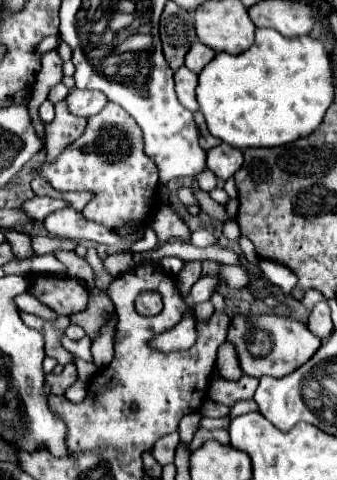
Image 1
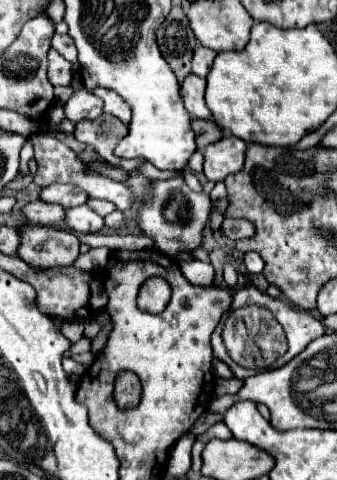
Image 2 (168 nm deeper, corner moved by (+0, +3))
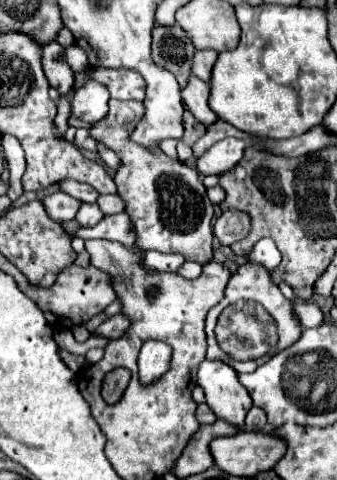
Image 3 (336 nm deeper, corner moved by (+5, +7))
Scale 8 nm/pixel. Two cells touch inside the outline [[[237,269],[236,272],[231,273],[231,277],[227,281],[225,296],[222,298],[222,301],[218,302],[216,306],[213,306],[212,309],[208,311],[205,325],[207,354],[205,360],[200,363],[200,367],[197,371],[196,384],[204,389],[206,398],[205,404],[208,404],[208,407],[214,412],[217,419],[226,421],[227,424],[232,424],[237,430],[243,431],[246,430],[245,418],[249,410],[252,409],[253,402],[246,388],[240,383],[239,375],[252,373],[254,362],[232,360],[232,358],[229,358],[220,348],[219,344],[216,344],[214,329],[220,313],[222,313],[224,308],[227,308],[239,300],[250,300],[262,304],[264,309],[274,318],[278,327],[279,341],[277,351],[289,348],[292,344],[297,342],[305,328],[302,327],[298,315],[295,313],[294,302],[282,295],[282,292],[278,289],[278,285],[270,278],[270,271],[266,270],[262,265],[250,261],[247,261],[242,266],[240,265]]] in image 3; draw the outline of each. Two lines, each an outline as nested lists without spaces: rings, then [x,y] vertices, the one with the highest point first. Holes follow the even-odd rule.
[[[247,261],[242,266],[240,265],[237,269],[238,270],[236,270],[236,272],[233,274],[231,273],[231,277],[227,281],[225,296],[222,298],[222,301],[218,302],[216,306],[213,306],[212,309],[208,311],[205,325],[205,334],[207,336],[207,354],[205,359],[210,361],[225,362],[225,364],[232,367],[236,373],[242,375],[243,373],[252,373],[254,362],[240,362],[232,360],[232,358],[229,358],[228,355],[225,354],[225,352],[220,348],[219,344],[216,344],[214,329],[216,326],[216,320],[218,320],[218,317],[224,308],[227,308],[239,300],[250,300],[258,302],[258,304],[262,304],[264,309],[266,309],[270,316],[274,318],[278,327],[279,341],[277,351],[289,348],[292,344],[297,342],[305,328],[302,327],[298,315],[295,313],[294,302],[288,300],[288,298],[285,298],[284,295],[282,295],[282,292],[278,289],[278,285],[270,278],[270,271],[266,270],[266,268],[262,265],[252,263],[250,261]]]
[[[203,360],[197,371],[196,384],[204,389],[205,404],[219,420],[246,430],[245,418],[252,409],[250,394],[239,381],[239,374],[225,362]]]

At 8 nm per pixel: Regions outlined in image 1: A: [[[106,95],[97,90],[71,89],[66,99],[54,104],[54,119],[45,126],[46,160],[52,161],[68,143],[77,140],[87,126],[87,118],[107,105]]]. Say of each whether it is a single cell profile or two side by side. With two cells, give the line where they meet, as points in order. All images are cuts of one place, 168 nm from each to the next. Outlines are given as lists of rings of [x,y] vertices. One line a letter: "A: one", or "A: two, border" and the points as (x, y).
A: two, border (66, 99), (67, 108), (73, 114), (86, 118)

